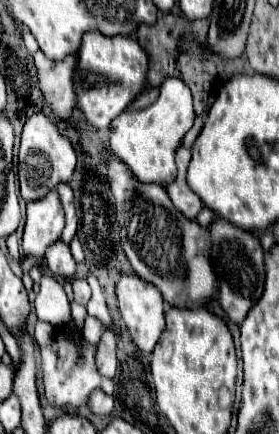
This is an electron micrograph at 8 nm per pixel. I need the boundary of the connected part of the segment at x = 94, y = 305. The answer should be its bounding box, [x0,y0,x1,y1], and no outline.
[86,273,116,334]

